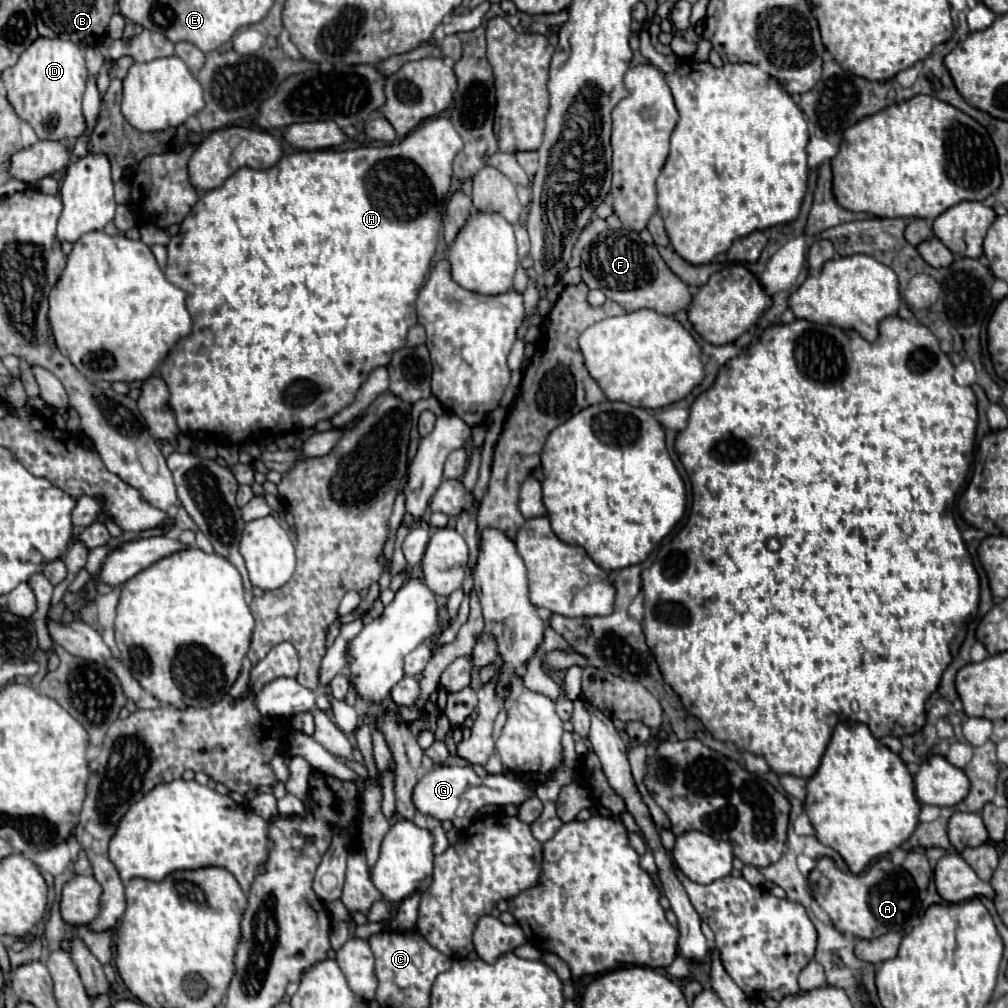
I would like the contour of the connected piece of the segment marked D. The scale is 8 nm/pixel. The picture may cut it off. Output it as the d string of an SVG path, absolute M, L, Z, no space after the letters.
M39 36L21 56L19 62L1 72L7 88L7 100L21 120L25 120L39 140L79 138L85 132L81 100L85 92L87 66L83 50L71 40Z

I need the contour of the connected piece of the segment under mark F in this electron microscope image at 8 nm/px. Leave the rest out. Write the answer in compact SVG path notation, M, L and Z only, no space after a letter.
M605 230L589 246L585 246L583 252L581 252L581 280L587 284L587 288L599 288L609 300L617 302L627 312L649 308L649 310L655 310L657 314L673 316L679 310L687 310L689 304L691 304L691 294L689 294L687 284L683 284L665 266L657 248L645 244L639 238L639 234L633 232L633 230Z

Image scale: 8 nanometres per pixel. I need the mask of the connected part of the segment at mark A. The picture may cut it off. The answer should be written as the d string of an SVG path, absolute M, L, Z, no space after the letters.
M819 858L807 880L813 898L831 916L831 922L839 932L871 940L887 932L907 934L919 924L921 902L917 896L917 886L905 868L895 866L887 858L877 860L863 874L845 874L831 858Z

